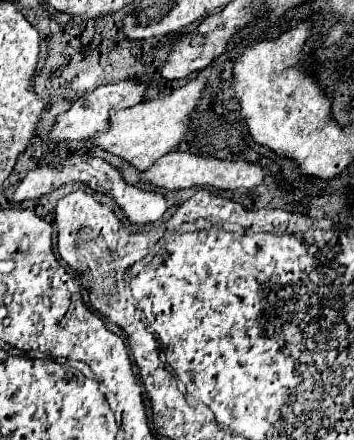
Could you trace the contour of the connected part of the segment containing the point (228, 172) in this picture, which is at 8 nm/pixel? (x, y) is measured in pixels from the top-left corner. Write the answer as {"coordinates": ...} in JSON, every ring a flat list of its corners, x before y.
{"coordinates":[[178,150,164,154,148,170,140,174,140,182,146,182,156,188,166,188,166,190,186,190,194,186,212,186,218,190,240,190,240,188,252,190,262,182,262,178,264,178,264,170,256,164,248,164,244,160,226,162,226,160,196,156,196,154,178,152]]}

